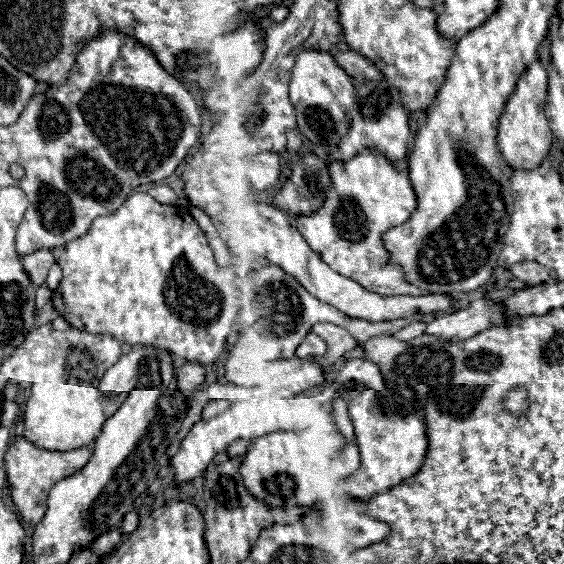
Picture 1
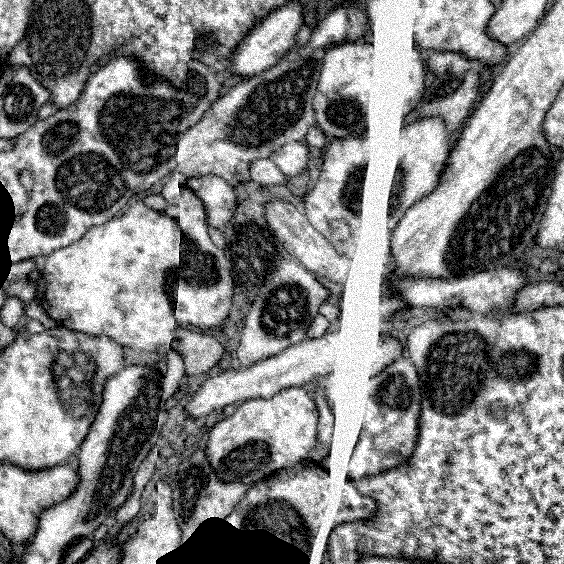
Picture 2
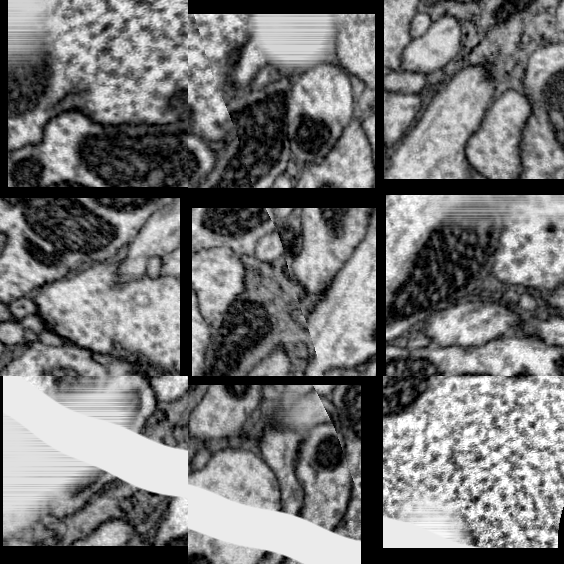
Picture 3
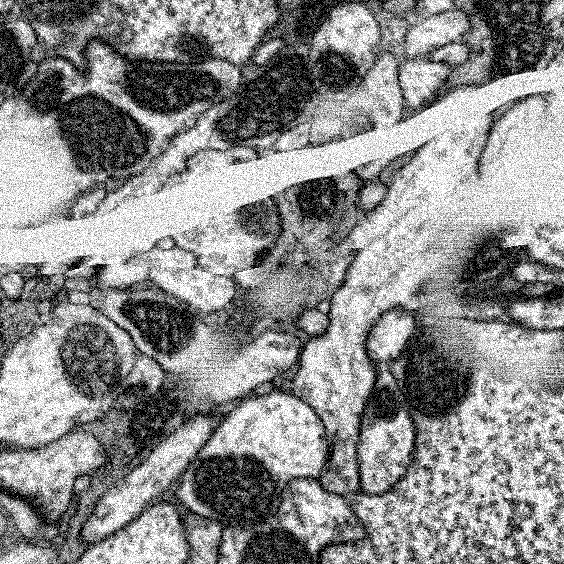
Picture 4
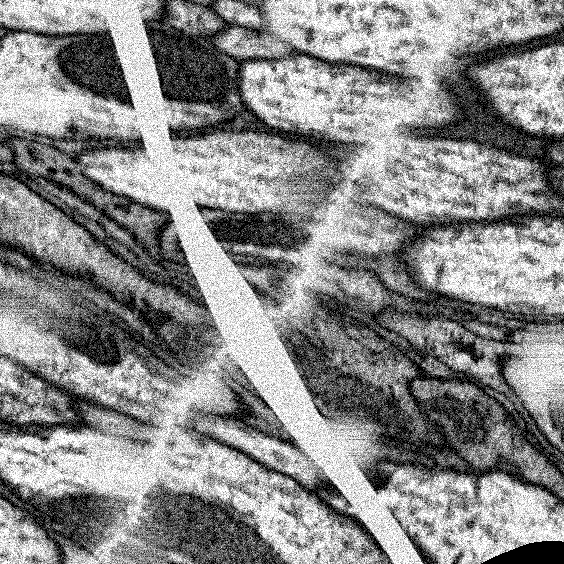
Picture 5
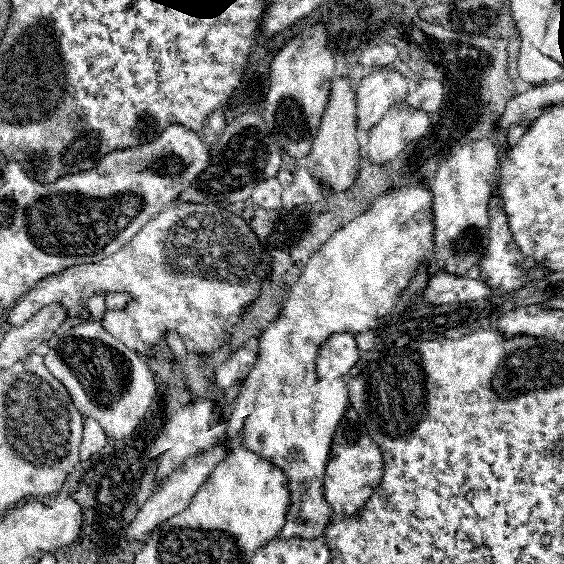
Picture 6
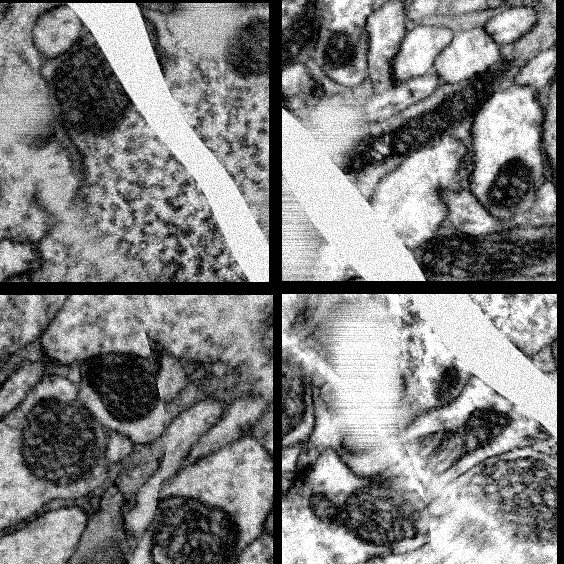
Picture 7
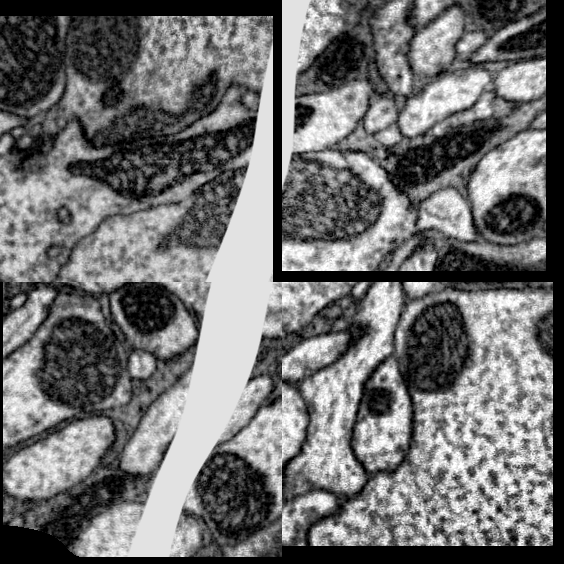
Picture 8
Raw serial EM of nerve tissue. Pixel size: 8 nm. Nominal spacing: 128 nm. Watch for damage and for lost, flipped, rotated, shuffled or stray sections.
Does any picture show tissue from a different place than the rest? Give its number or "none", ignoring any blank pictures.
5

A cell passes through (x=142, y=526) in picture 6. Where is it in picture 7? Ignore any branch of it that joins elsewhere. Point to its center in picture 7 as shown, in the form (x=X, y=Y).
(x=240, y=416)

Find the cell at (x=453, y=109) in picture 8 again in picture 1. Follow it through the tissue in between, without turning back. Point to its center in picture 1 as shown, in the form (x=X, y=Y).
(x=468, y=5)

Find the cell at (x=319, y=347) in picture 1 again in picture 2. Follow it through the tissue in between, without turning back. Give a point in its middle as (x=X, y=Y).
(x=321, y=325)

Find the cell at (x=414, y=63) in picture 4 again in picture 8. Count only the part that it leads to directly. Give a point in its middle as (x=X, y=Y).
(x=531, y=81)

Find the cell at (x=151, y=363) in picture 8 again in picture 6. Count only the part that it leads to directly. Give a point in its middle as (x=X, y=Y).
(x=94, y=437)

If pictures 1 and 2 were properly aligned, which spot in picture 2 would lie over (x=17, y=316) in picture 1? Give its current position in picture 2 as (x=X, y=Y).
(x=2, y=312)

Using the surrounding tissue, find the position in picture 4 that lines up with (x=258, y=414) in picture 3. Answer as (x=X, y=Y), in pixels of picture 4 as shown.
(x=308, y=360)

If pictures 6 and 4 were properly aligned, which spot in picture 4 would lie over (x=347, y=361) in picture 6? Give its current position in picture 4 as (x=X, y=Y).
(x=407, y=321)

